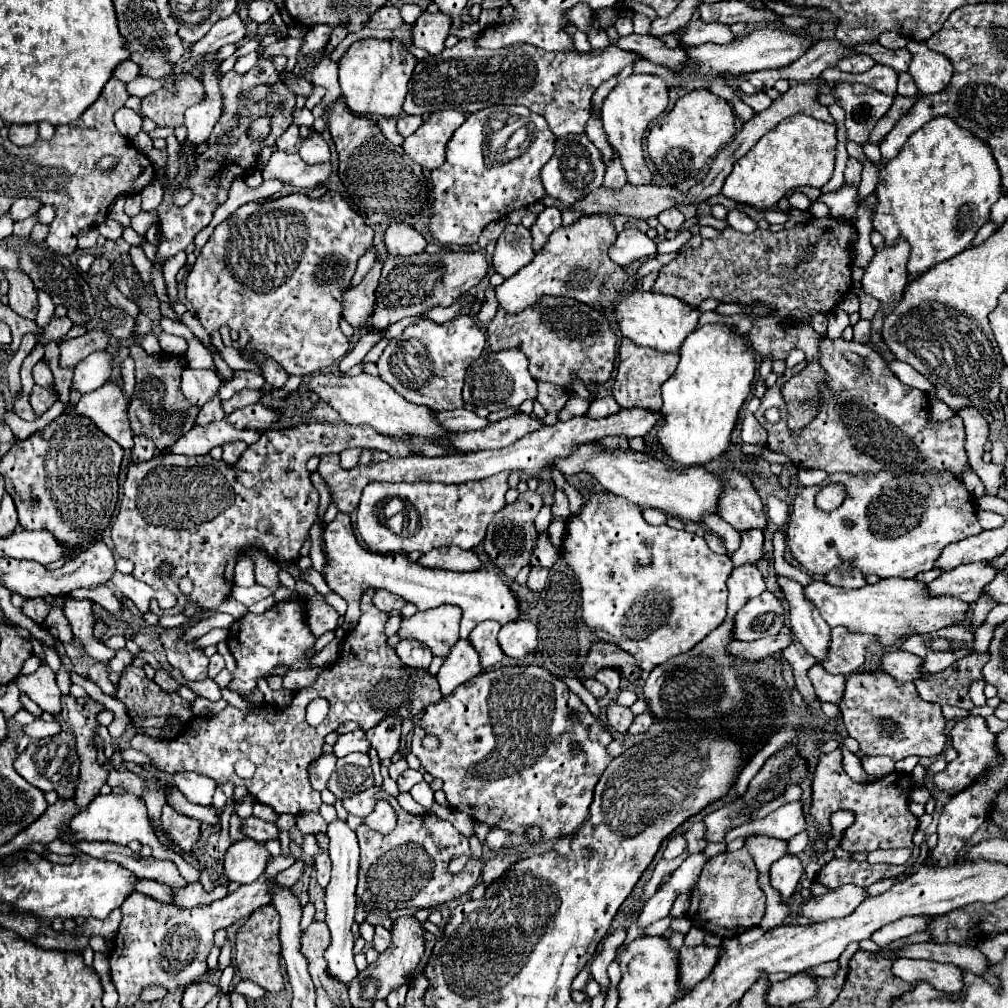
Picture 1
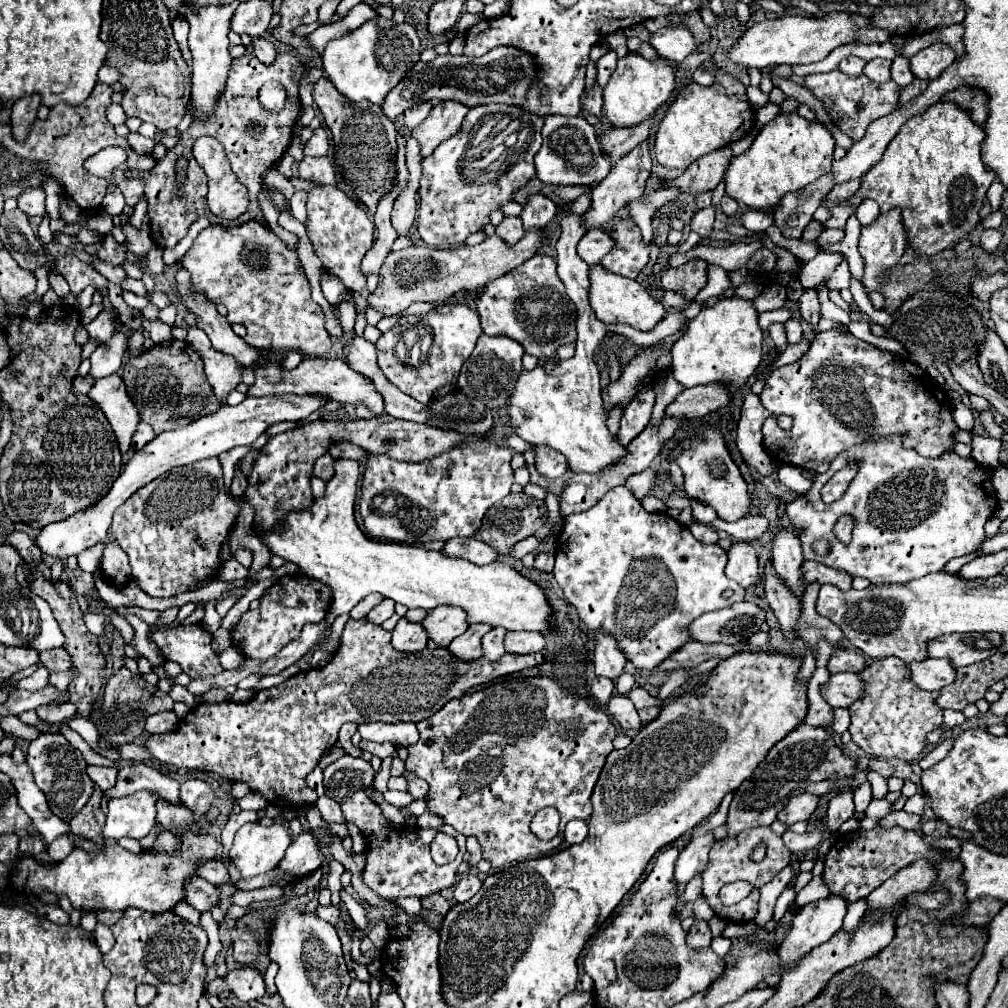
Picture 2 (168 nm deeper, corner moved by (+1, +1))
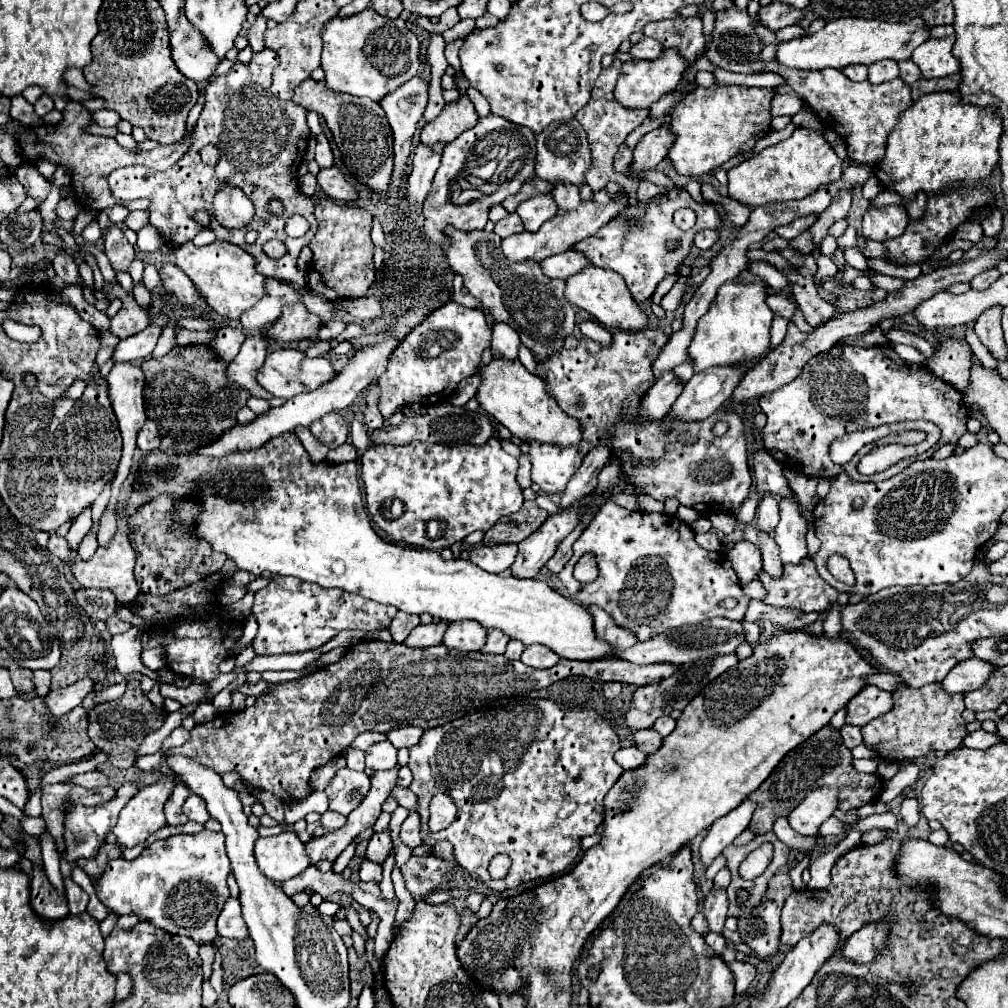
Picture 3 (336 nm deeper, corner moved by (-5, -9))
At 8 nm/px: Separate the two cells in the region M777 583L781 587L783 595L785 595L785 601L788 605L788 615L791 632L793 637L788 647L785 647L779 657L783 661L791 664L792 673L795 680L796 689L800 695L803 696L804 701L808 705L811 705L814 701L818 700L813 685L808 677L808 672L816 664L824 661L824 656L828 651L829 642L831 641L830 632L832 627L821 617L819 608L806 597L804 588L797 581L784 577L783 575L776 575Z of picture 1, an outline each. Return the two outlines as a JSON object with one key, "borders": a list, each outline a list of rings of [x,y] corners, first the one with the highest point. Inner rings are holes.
{"borders":[[[[783,575],[776,576],[788,605],[789,612],[786,616],[789,617],[793,636],[797,637],[810,655],[819,662],[824,661],[831,641],[832,627],[821,617],[819,608],[806,597],[800,583]]],[[[793,636],[791,643],[779,655],[783,661],[791,664],[796,689],[803,696],[804,701],[811,705],[818,700],[813,685],[808,677],[808,672],[816,664],[820,664],[816,657],[807,652],[797,637]]]]}

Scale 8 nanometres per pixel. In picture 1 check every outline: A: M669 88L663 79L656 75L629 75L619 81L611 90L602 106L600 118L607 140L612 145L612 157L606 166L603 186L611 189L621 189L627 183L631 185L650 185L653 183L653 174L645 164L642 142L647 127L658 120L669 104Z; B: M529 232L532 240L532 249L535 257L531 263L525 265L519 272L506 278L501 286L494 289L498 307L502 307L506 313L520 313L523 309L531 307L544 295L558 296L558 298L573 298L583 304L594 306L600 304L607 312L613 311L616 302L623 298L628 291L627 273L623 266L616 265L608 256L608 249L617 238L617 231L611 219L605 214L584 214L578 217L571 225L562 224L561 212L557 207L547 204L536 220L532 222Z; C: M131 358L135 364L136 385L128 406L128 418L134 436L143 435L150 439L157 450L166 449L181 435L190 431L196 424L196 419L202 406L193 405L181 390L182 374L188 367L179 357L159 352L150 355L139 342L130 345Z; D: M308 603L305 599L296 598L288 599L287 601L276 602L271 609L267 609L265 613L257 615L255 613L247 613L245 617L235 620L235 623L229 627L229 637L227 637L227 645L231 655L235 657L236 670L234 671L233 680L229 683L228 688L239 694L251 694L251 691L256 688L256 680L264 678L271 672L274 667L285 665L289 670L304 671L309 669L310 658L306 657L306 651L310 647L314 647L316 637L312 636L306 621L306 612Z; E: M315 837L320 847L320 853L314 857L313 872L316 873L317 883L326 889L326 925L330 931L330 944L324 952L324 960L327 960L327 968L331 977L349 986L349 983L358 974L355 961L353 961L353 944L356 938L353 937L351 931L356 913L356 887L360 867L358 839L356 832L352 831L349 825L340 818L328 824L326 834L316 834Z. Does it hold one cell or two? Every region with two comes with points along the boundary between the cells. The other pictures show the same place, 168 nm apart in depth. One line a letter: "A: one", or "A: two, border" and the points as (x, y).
A: two, border (612, 150), (617, 153), (628, 182)
B: two, border (561, 223), (546, 239), (542, 248), (535, 252)
C: one
D: one
E: two, border (326, 833), (327, 854), (331, 861), (330, 879), (326, 888)

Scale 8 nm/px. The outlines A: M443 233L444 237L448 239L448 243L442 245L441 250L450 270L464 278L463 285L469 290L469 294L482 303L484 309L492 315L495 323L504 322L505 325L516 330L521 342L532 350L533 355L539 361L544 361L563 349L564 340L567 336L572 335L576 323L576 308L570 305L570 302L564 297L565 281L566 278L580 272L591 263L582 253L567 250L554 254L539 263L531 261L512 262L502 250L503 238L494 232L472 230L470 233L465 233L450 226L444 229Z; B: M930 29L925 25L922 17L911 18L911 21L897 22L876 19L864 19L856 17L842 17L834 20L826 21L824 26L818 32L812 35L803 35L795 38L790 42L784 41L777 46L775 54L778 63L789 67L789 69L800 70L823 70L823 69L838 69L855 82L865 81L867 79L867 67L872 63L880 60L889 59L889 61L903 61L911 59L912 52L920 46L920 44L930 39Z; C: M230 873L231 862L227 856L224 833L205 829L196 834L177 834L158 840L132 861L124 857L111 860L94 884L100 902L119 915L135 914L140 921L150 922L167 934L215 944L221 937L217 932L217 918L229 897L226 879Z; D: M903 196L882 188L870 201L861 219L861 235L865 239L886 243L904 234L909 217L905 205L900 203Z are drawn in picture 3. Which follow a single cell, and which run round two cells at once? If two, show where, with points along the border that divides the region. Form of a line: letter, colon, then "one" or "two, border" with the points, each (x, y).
A: two, border (539, 263), (539, 268), (545, 275), (564, 281)
B: two, border (867, 66), (848, 64), (840, 69)
C: one
D: two, border (869, 203), (874, 206), (899, 204)

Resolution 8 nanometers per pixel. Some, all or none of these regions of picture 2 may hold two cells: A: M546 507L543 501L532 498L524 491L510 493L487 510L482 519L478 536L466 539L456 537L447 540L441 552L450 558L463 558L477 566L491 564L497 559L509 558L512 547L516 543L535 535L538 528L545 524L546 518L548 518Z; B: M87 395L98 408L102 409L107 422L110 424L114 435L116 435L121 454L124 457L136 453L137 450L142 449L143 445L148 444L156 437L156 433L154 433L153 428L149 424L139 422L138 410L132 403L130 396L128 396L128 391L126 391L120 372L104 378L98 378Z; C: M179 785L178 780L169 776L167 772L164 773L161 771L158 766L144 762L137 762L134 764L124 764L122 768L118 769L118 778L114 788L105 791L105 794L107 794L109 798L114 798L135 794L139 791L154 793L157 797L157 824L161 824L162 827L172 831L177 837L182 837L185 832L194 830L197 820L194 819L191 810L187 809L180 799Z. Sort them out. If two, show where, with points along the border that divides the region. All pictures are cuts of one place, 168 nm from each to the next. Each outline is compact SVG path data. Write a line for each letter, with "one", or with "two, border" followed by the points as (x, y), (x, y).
A: two, border (477, 537), (487, 543), (500, 558)
B: two, border (139, 422), (130, 440), (130, 450), (132, 452)
C: two, border (157, 800), (164, 799), (184, 807)

